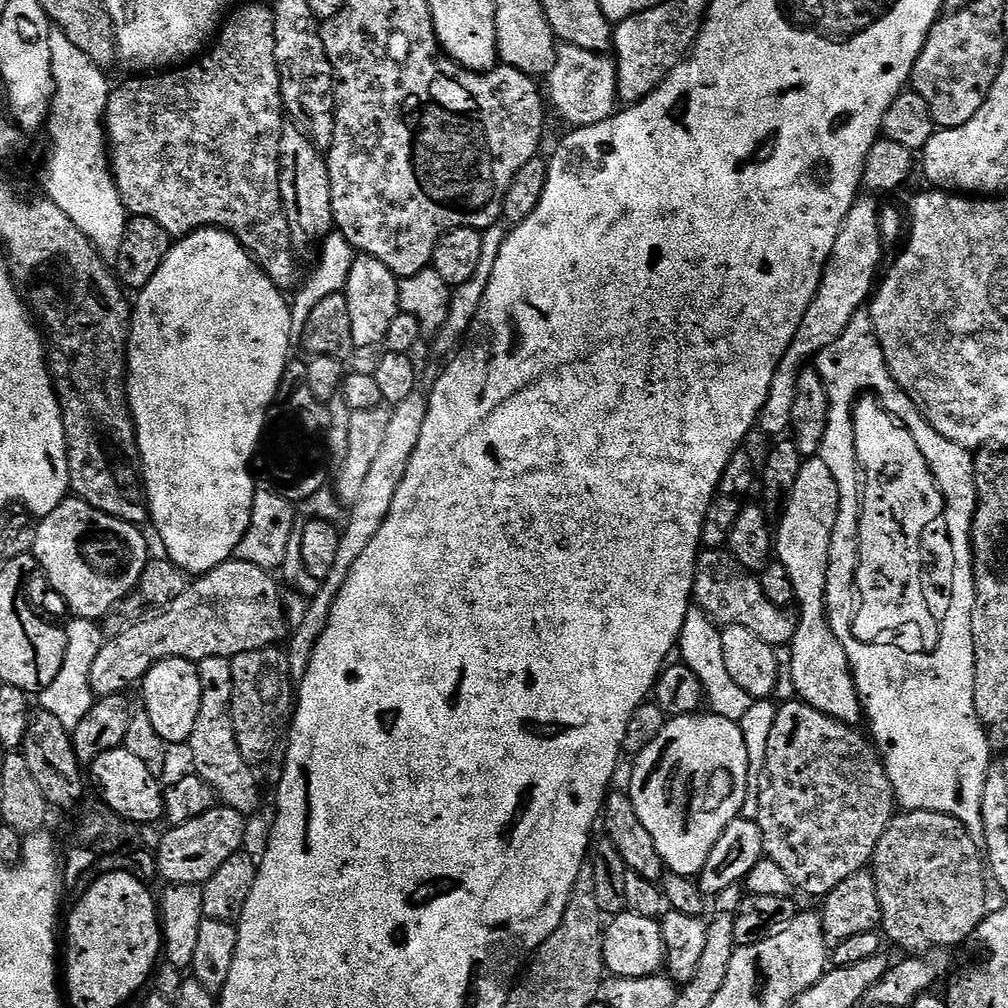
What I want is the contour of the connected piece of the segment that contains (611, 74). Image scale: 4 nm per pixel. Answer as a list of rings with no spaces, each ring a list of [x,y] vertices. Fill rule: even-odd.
[[[563,45],[556,53],[556,61],[547,74],[546,81],[546,96],[551,107],[553,104],[561,118],[572,128],[594,126],[616,115],[618,111],[616,61],[611,55]]]

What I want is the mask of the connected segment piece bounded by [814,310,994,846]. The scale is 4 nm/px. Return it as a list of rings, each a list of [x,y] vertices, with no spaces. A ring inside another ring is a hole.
[[[861,310],[854,314],[843,334],[816,355],[814,367],[826,386],[830,402],[826,434],[822,434],[818,459],[829,468],[830,474],[834,474],[840,495],[838,522],[834,522],[830,562],[826,566],[824,605],[828,607],[830,630],[834,630],[834,638],[838,638],[848,655],[852,680],[856,684],[856,693],[860,695],[860,707],[866,724],[868,720],[872,727],[870,739],[884,762],[897,805],[905,812],[934,811],[953,816],[962,822],[976,844],[983,845],[982,794],[994,753],[974,706],[976,663],[972,611],[976,605],[976,583],[972,569],[972,523],[976,513],[976,461],[969,449],[958,446],[958,442],[950,442],[950,438],[942,438],[942,434],[926,422],[918,406],[914,406],[898,382],[894,382],[872,325],[871,311]],[[880,392],[892,396],[892,415],[908,429],[909,434],[915,436],[918,450],[922,450],[926,458],[926,466],[934,470],[934,478],[938,478],[940,488],[944,488],[948,495],[948,528],[952,531],[951,541],[958,566],[952,600],[946,605],[945,612],[948,613],[942,616],[940,641],[934,651],[920,654],[913,664],[908,664],[908,656],[904,652],[892,653],[891,647],[862,642],[852,629],[858,603],[856,571],[860,561],[862,488],[858,483],[854,422],[851,415],[840,416],[840,408],[851,410],[861,396]]]

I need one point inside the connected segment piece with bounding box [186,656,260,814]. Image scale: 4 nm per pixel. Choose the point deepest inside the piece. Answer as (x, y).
(214, 746)

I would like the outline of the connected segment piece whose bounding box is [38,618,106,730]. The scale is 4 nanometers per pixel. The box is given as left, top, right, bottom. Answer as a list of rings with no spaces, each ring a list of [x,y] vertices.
[[[69,619],[69,624],[63,625],[66,638],[66,654],[62,662],[62,670],[58,670],[58,678],[46,686],[46,690],[39,693],[39,707],[45,712],[54,714],[58,722],[68,729],[74,729],[86,714],[90,714],[94,703],[92,687],[90,686],[90,670],[94,670],[94,662],[98,658],[98,650],[102,650],[106,633],[100,629],[101,625],[95,620]]]

